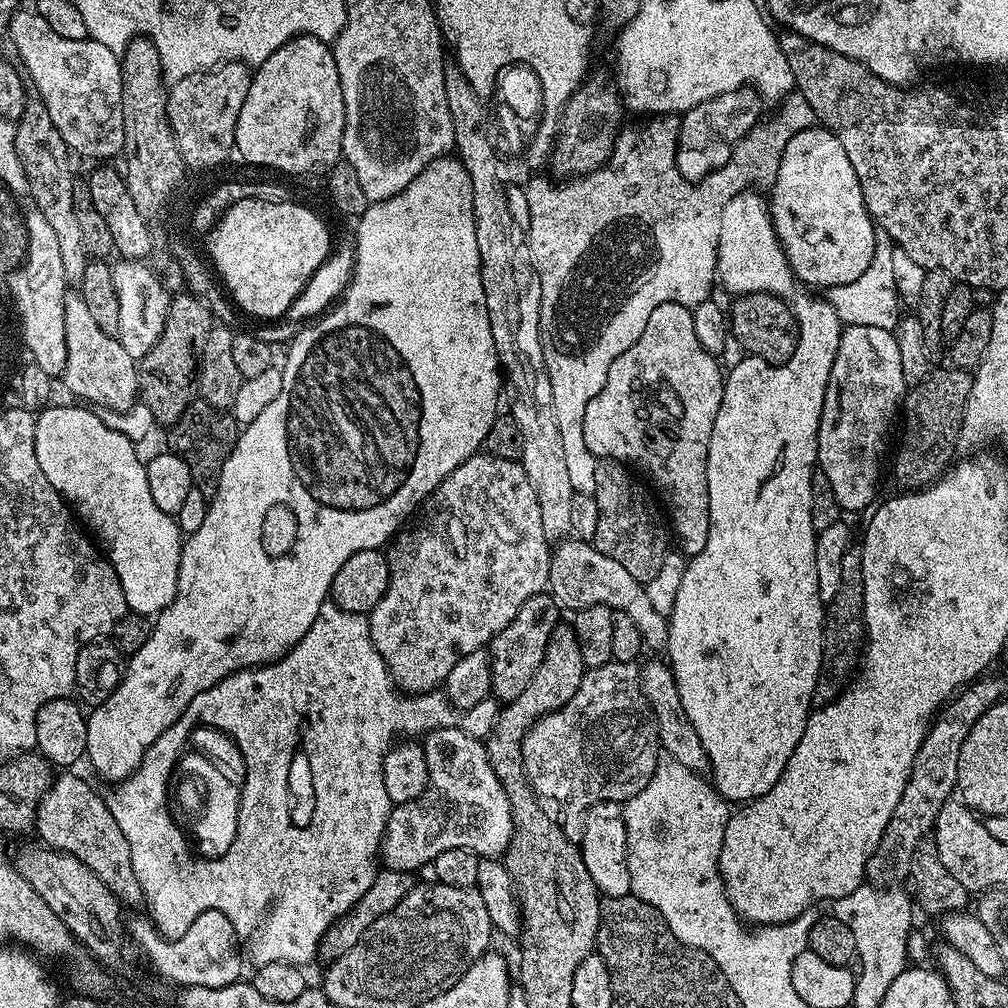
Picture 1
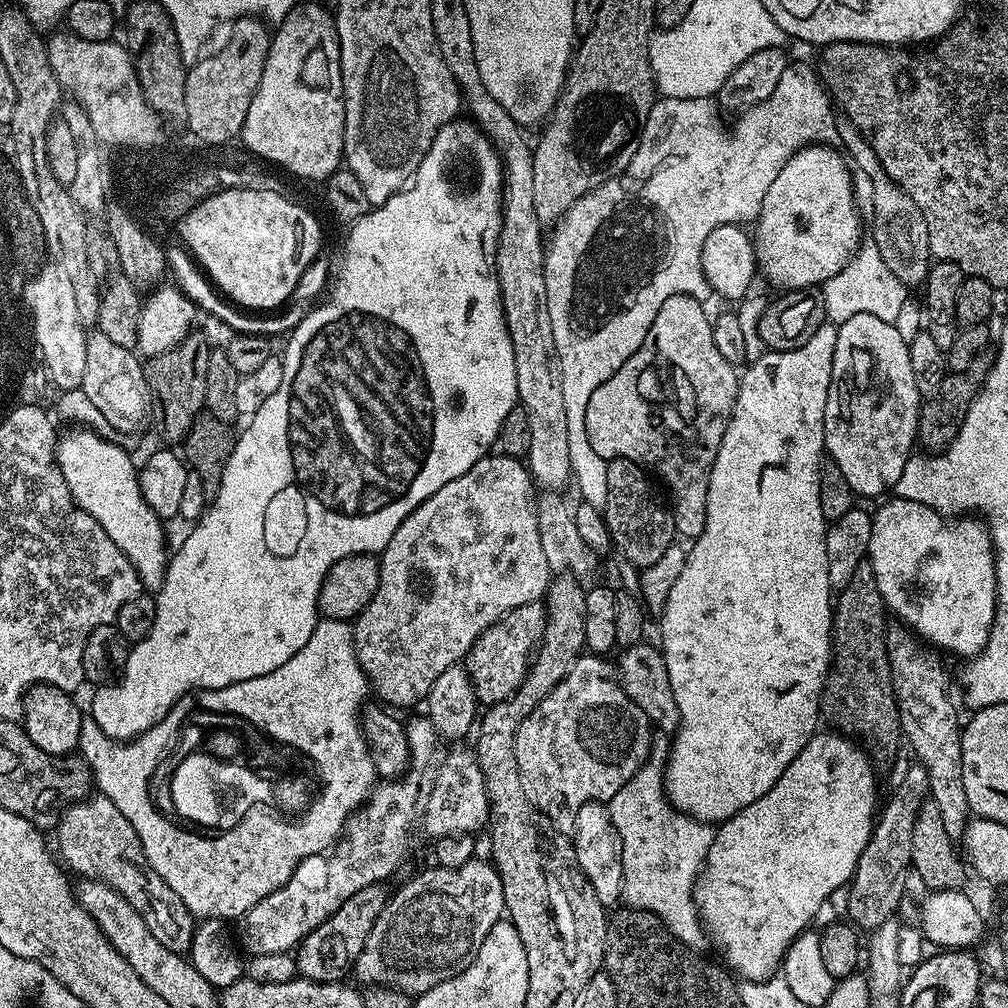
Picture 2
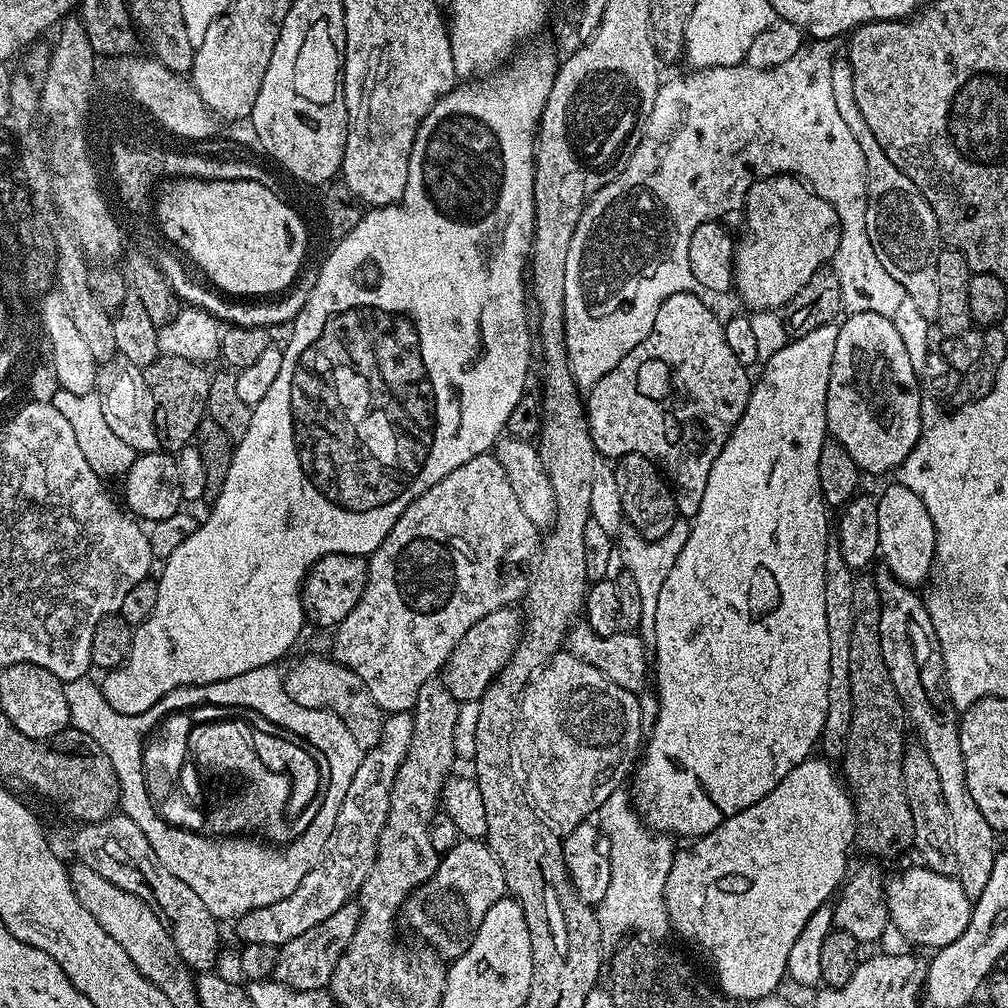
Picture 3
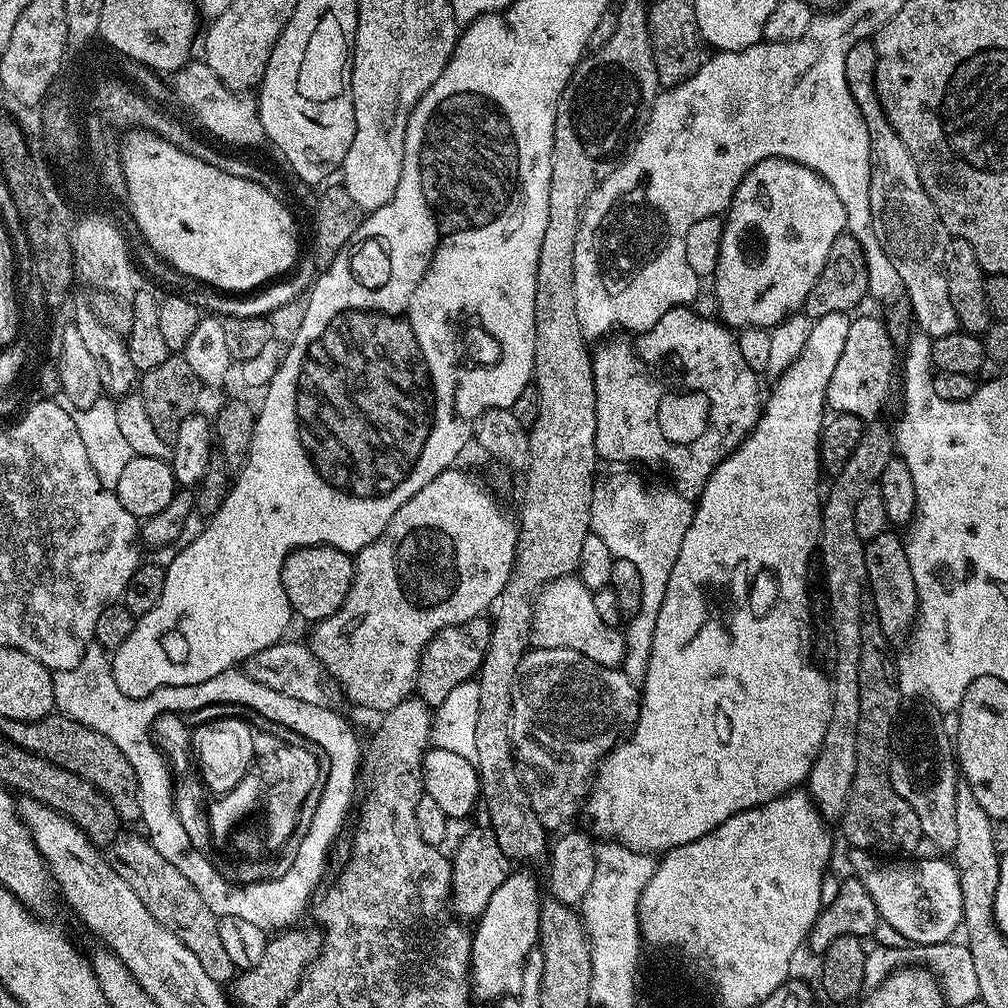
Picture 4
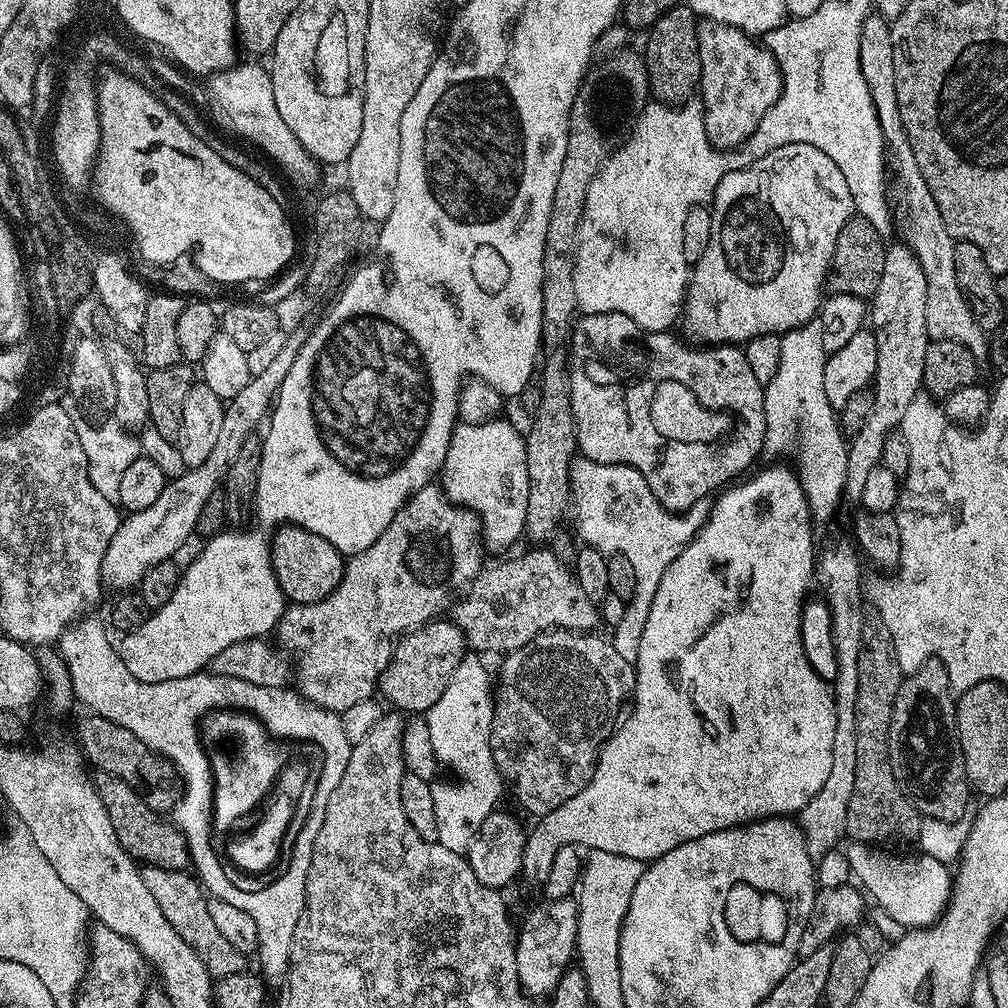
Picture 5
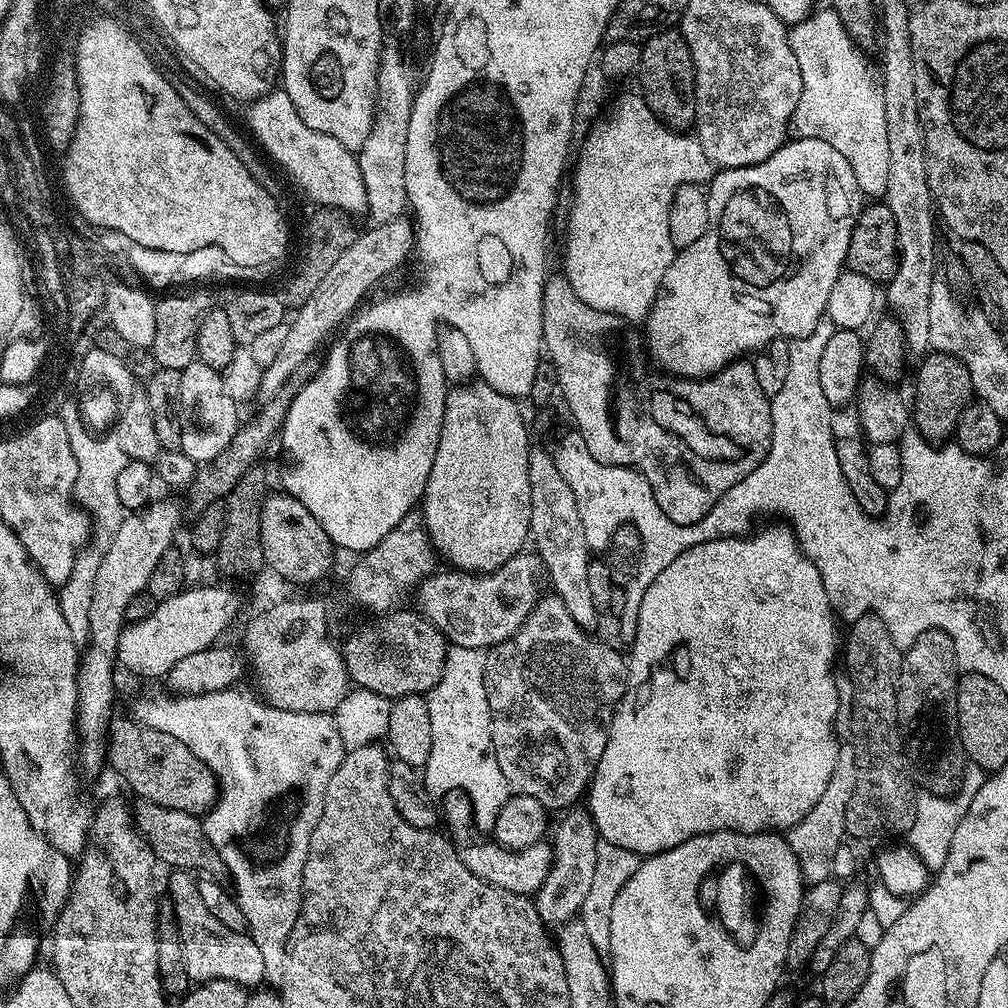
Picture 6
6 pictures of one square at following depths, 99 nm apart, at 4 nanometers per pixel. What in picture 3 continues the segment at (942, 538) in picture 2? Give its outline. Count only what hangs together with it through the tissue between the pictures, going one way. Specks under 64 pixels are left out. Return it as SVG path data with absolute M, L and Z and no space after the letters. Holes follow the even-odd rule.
M907 483L892 484L884 493L879 493L878 506L878 542L879 559L884 559L883 567L897 580L909 586L920 586L929 579L932 571L932 559L936 553L936 535L934 522L918 494Z

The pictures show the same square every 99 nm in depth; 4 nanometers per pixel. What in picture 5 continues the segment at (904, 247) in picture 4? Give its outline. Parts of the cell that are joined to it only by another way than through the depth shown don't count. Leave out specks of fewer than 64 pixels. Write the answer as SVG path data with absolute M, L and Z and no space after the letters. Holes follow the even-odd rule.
M876 12L869 13L862 26L858 58L870 98L874 98L874 110L882 126L886 156L890 161L890 200L894 205L894 224L896 220L899 239L912 249L922 266L922 274L926 274L926 330L929 337L932 340L962 342L962 346L966 346L966 350L970 350L970 354L974 354L974 358L980 362L987 357L990 340L974 322L964 291L958 286L958 274L954 274L954 241L946 230L946 222L942 222L942 214L938 214L938 202L934 202L934 194L930 194L930 186L926 186L918 170L918 162L914 162L914 150L898 114L898 94L894 90L894 46L890 46L891 29L891 23L885 17Z

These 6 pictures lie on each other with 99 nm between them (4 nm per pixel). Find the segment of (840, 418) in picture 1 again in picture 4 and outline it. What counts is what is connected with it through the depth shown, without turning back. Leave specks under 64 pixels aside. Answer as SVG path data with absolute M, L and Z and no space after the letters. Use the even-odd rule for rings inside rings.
M860 316L852 320L850 334L846 334L846 346L838 358L838 366L834 366L834 374L830 374L828 383L827 407L833 413L856 415L863 422L872 422L876 415L884 408L888 395L892 392L892 375L898 372L898 348L892 336L888 333L888 325L876 316Z

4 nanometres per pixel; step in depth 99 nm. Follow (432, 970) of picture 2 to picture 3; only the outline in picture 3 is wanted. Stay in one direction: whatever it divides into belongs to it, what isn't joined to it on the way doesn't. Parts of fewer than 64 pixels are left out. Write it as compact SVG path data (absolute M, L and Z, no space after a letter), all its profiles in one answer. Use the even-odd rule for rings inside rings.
M484 840L456 841L449 852L440 856L440 865L432 879L418 886L404 901L402 920L409 924L425 945L431 946L444 958L461 956L472 944L486 910L494 902L505 899L504 875L498 858Z

